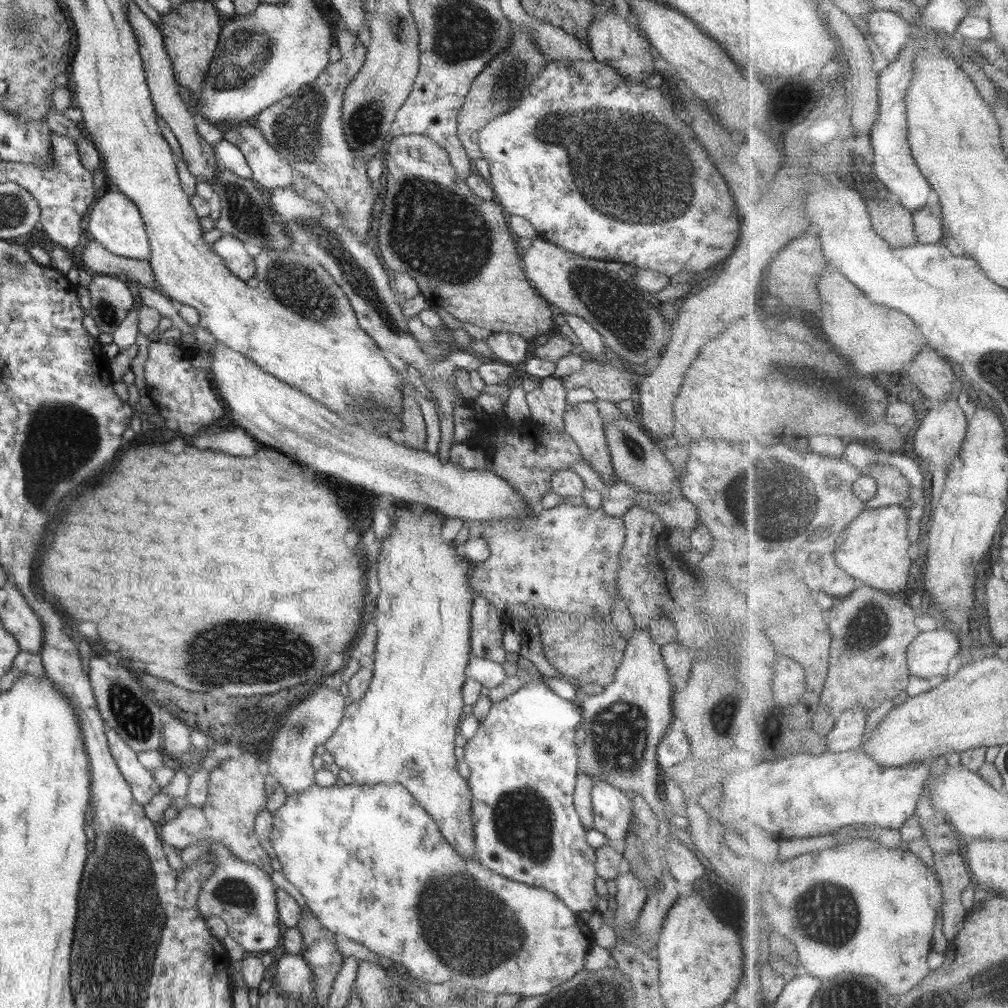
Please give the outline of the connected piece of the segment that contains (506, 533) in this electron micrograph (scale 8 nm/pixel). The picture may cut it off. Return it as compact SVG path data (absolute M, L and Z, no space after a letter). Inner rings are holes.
M567 502L550 510L539 510L530 528L523 528L522 521L494 521L479 535L486 539L491 554L486 561L474 564L470 584L473 590L502 612L505 625L515 620L527 624L530 618L540 624L548 610L560 612L561 615L570 612L588 618L611 618L611 608L618 589L617 574L627 536L620 517L608 516L603 508L594 510L586 504L576 506Z

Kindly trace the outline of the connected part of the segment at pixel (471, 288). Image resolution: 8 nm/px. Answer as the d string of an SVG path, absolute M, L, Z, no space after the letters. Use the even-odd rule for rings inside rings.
M402 135L392 137L392 141L386 145L388 152L382 157L384 166L387 166L389 173L386 174L386 192L384 192L384 206L382 206L382 214L380 214L380 228L378 228L378 248L382 254L382 263L391 274L396 272L405 272L409 274L416 283L418 289L424 295L430 306L439 306L446 312L449 312L454 318L474 324L480 328L486 328L493 333L511 332L512 334L519 334L526 340L537 337L544 332L547 332L552 326L554 320L552 319L552 308L550 303L533 287L531 280L524 276L522 270L522 262L520 254L518 254L517 237L511 232L507 218L509 215L500 206L496 200L484 200L476 196L463 178L458 176L456 169L450 162L449 155L444 148L440 148L434 140L420 135Z

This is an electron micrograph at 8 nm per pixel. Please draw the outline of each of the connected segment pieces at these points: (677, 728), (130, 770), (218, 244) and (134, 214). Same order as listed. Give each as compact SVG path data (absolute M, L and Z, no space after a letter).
M674 717L670 728L662 737L657 748L657 761L660 767L670 771L682 762L690 752L690 741L682 730L683 722Z
M108 727L105 733L110 752L115 758L122 777L130 785L134 800L144 807L161 790L154 774L146 771L138 760L137 752L122 740L118 732Z
M222 235L211 243L213 251L223 260L227 270L250 287L257 287L255 278L255 256L251 256L244 243L235 236Z
M110 186L98 199L90 210L89 218L85 233L96 239L106 250L129 259L143 261L149 258L151 246L141 212L132 200L115 187Z

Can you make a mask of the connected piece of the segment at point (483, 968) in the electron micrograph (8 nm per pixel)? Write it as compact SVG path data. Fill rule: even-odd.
M341 783L328 788L320 788L315 784L305 791L290 791L286 803L272 814L273 829L268 840L272 842L276 858L280 860L281 871L286 880L294 884L303 894L307 907L322 923L322 926L335 935L344 934L346 938L363 944L378 956L384 956L393 962L400 962L409 969L412 979L426 980L426 982L434 982L434 984L454 982L458 986L467 988L467 991L473 988L472 990L496 995L517 994L523 998L546 995L556 986L560 986L584 970L586 953L590 943L594 942L594 934L588 928L587 923L581 920L575 912L572 912L564 904L564 901L560 900L554 893L521 882L514 882L514 880L490 870L476 858L466 860L461 857L442 836L435 820L400 783L376 784L374 786ZM456 876L458 878L464 876L466 884L440 884L440 882L450 882Z

